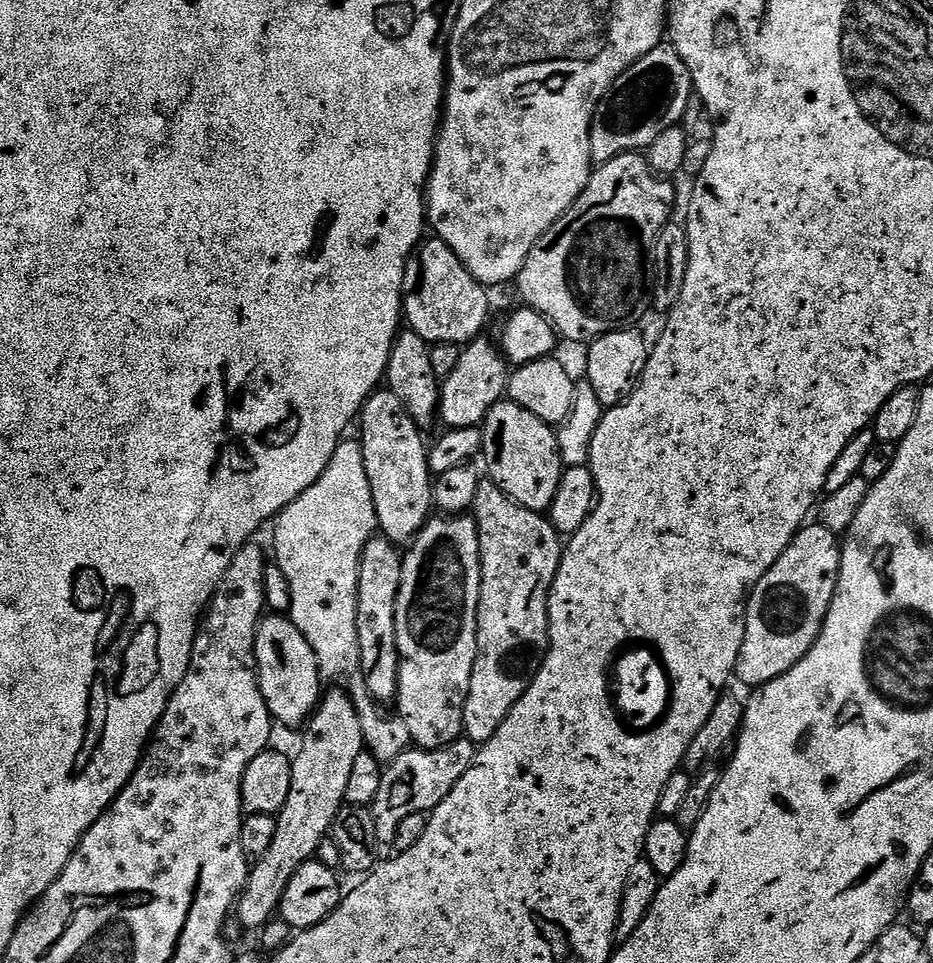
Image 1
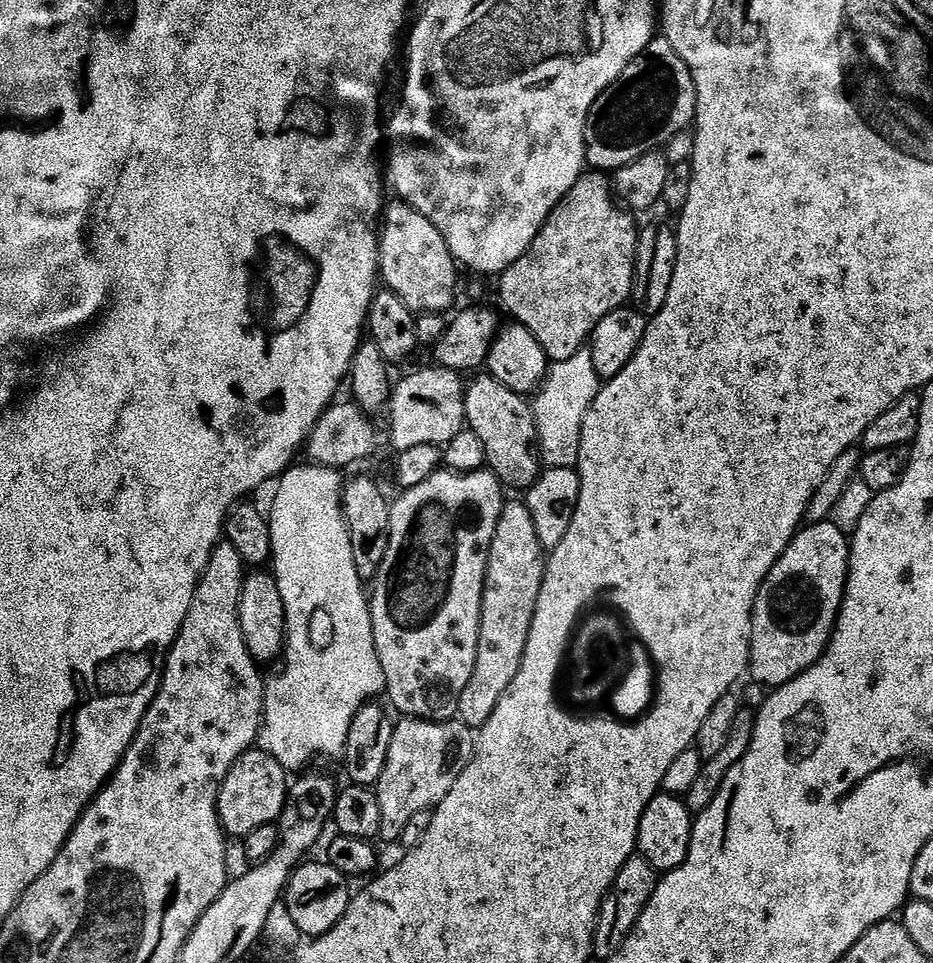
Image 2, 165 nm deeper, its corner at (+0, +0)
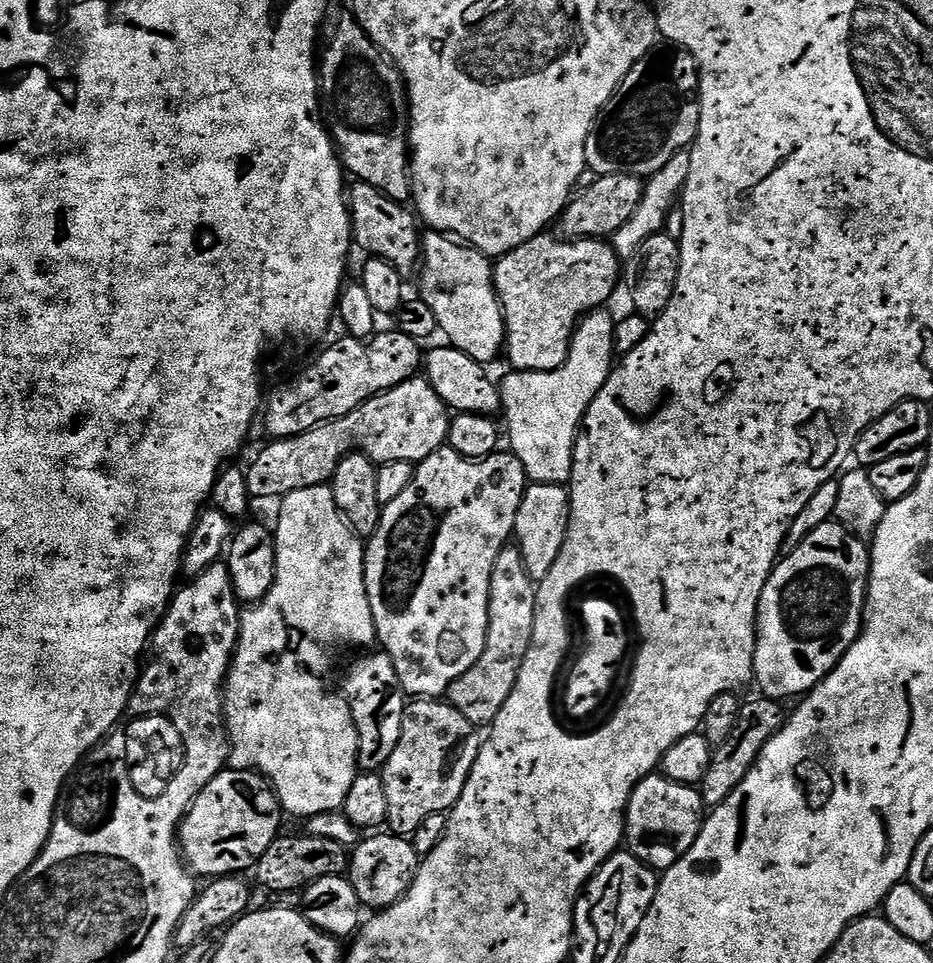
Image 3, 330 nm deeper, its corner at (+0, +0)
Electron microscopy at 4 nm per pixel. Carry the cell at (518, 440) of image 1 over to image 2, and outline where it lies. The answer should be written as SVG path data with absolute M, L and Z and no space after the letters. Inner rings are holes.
M480 374L476 381L467 385L464 393L466 402L467 427L486 446L487 467L505 489L531 488L542 473L542 459L540 456L540 435L536 419L532 413L532 404L525 397L514 390L502 386L490 374Z

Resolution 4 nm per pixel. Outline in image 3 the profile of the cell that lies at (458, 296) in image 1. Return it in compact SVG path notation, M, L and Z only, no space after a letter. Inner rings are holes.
M359 182L353 185L353 188L351 185L347 189L346 199L352 219L352 239L355 247L368 252L364 254L369 257L390 262L390 266L394 266L394 270L398 270L401 276L411 277L411 272L413 271L413 275L417 271L418 261L422 256L422 231L420 232L417 213L401 201L382 194L382 190L374 186Z

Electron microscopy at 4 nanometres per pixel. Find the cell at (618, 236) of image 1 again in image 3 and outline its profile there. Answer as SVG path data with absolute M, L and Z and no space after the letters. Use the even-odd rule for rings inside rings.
M549 234L535 236L522 246L499 257L494 264L496 294L504 312L504 346L506 357L517 372L558 370L570 354L572 339L580 321L590 312L603 309L616 292L616 279L622 276L622 258L604 238L580 238L559 244Z

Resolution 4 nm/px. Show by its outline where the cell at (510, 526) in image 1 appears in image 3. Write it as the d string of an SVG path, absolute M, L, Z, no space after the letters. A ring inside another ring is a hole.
M515 546L502 549L490 574L488 633L482 658L478 658L478 662L474 662L462 678L454 681L446 693L447 703L452 704L454 710L458 710L458 714L462 714L462 718L471 724L491 726L494 718L498 718L498 710L506 706L506 698L510 698L514 682L518 682L518 674L534 634L536 590L537 585L526 570L526 562L522 562L520 549Z

